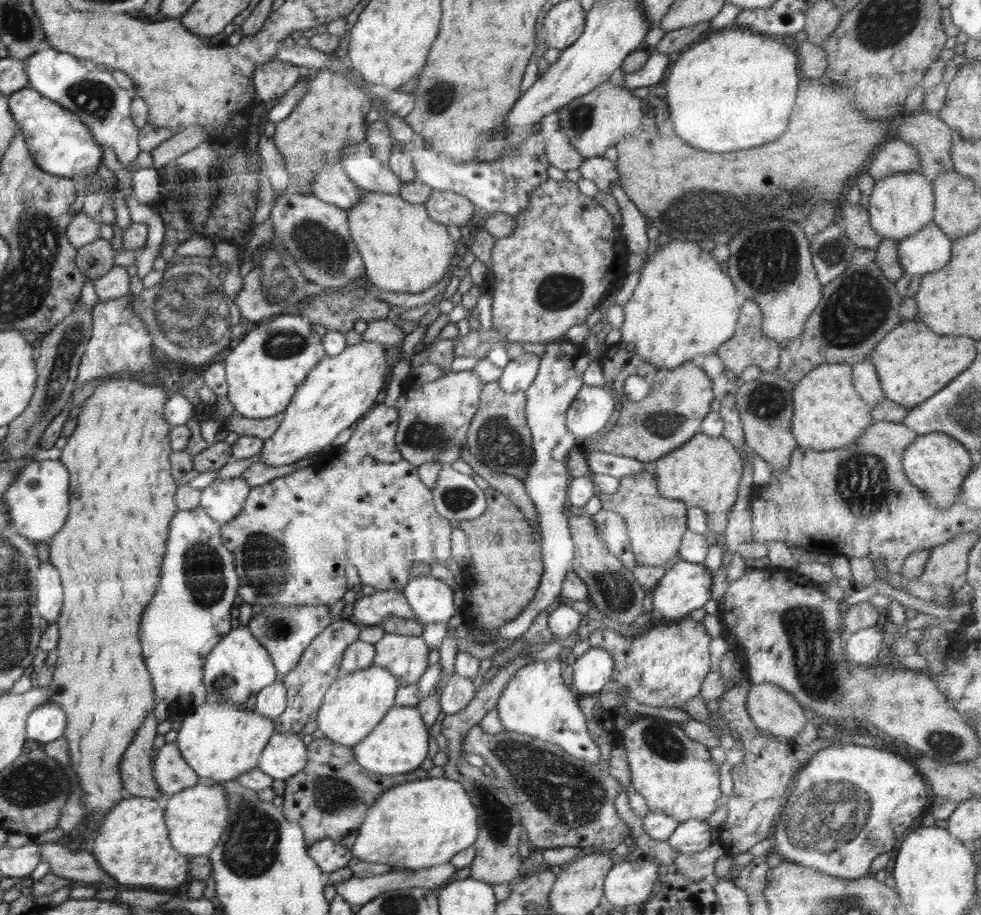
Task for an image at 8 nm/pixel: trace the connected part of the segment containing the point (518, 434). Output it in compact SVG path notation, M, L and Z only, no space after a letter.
M498 382L485 383L479 402L478 410L467 430L470 454L491 472L514 475L522 480L534 462L531 430L525 419L525 392L503 392Z

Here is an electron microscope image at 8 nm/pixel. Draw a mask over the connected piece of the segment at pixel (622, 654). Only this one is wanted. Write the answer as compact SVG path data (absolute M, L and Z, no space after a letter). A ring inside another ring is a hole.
M695 620L682 621L673 625L655 627L650 632L640 634L634 638L627 638L612 629L594 631L588 638L591 647L603 648L613 656L618 672L618 686L620 692L626 692L640 704L648 706L677 707L684 704L690 697L694 698L701 691L701 684L712 670L711 654L709 651L710 635L706 632L703 623Z

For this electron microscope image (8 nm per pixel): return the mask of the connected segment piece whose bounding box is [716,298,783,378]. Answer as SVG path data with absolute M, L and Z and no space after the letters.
M742 298L739 314L734 336L718 348L716 355L733 378L742 374L750 366L756 366L763 371L774 372L779 366L779 355L783 350L782 344L776 339L766 338L762 334L761 325L763 324L763 316L761 308L752 299Z

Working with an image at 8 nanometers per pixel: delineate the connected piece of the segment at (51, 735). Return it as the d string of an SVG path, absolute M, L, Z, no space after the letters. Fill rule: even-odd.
M54 702L41 704L26 718L26 739L49 743L63 736L67 714Z

